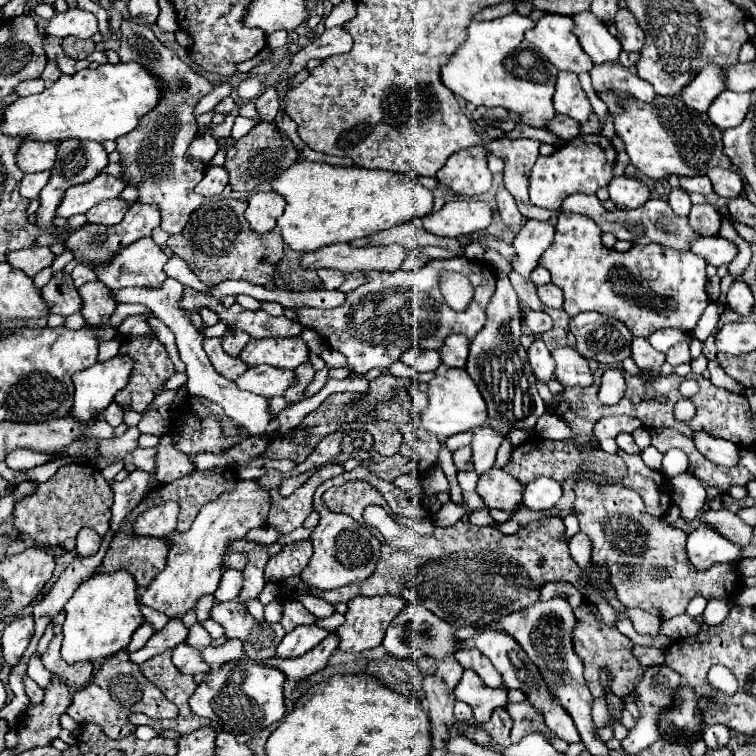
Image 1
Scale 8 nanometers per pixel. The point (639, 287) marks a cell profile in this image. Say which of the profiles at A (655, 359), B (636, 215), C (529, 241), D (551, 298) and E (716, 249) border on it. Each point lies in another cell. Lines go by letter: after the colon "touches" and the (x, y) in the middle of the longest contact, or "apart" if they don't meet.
A: touches (641, 337)
B: touches (662, 245)
C: touches (549, 246)
D: touches (561, 291)
E: touches (700, 256)

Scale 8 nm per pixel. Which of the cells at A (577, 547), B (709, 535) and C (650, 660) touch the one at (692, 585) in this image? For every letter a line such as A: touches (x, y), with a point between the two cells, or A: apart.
A: touches (591, 544)
B: touches (691, 563)
C: apart

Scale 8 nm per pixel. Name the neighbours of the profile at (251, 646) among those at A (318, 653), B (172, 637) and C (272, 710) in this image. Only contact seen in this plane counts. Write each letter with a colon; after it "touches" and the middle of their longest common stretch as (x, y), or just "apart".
A: touches (266, 659)
B: apart
C: touches (251, 659)

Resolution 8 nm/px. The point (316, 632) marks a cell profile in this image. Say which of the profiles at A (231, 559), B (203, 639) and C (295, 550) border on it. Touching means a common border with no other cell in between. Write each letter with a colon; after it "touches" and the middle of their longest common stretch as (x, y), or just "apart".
A: apart
B: apart
C: apart

